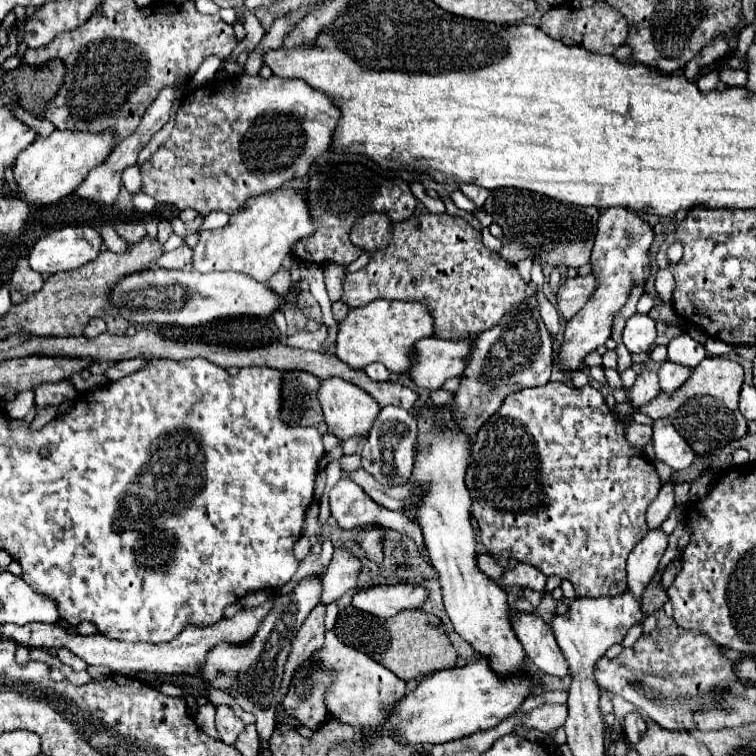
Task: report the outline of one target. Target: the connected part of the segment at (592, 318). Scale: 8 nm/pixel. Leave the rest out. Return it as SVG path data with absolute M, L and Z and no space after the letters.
M614 207L614 209L602 209L598 219L598 231L594 239L594 251L592 251L592 265L594 275L598 277L598 289L590 297L590 301L568 321L564 331L564 345L556 351L558 355L558 367L564 373L582 371L584 369L584 357L594 351L598 345L606 343L612 331L612 319L614 313L624 307L630 289L634 281L646 283L646 277L650 275L650 257L648 249L654 241L652 227L634 215L628 209Z

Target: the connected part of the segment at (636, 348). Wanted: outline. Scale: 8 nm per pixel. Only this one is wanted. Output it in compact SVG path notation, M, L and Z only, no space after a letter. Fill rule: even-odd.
M634 313L622 331L622 343L630 353L646 353L656 343L656 321L648 315Z

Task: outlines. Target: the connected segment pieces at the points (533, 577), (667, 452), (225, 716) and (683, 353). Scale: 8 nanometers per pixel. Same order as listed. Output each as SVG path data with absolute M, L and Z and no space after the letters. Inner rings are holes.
M518 563L514 569L506 569L500 579L496 579L500 587L528 587L534 591L544 591L546 585L546 575L540 573L540 569L528 565L528 563Z
M658 419L654 425L654 451L660 461L670 465L676 471L682 471L692 465L696 453L692 453L692 447L686 445L686 441L676 433L674 425L668 419Z
M216 707L216 727L222 741L228 745L234 745L236 737L246 725L230 707Z
M688 333L674 337L668 343L668 361L686 365L688 369L696 369L696 365L706 357L706 349L702 343L694 341Z

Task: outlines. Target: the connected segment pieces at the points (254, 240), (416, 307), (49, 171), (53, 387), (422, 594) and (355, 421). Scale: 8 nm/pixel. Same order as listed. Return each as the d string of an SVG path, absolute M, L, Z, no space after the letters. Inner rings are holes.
M292 187L272 189L268 193L260 193L260 197L248 199L244 207L230 217L226 227L202 231L200 241L194 247L192 267L200 273L240 271L260 283L266 283L280 269L284 257L292 253L292 247L314 231L316 223L312 221L304 191Z
M376 299L364 307L350 309L338 323L336 357L352 369L364 369L370 363L382 363L392 373L404 373L412 363L412 347L422 337L432 337L432 315L420 301L386 301Z
M54 131L48 137L36 137L26 149L16 155L14 161L14 181L18 191L10 193L16 199L22 199L28 205L34 203L54 203L70 195L88 175L88 171L102 161L114 149L112 133L72 133L72 131Z
M58 381L58 383L44 383L44 385L38 385L34 389L34 399L36 399L36 405L38 409L46 407L46 405L60 405L64 403L66 399L72 401L76 399L76 389L70 381Z
M380 585L360 591L354 597L354 607L374 617L392 617L402 609L418 609L426 599L426 589L420 585Z
M332 377L322 381L320 391L318 391L320 405L324 409L328 433L336 435L338 439L350 439L350 437L366 437L380 413L380 405L376 403L374 397L370 397L364 389L360 389L354 383L348 383L344 379Z

